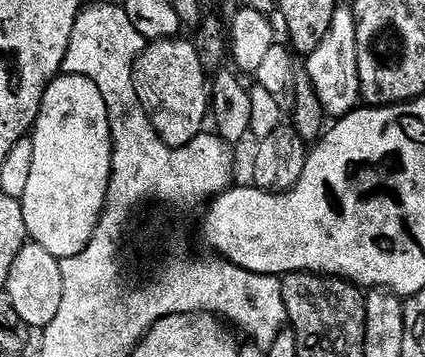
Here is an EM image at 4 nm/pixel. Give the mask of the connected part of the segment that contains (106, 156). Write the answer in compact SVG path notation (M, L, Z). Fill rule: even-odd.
M63 73L57 75L42 97L36 126L31 130L30 138L34 145L34 165L31 166L30 181L26 184L22 200L28 238L42 245L42 249L46 249L46 253L55 259L78 257L78 253L90 245L90 239L100 223L112 177L112 130L106 101L102 101L98 85L86 77Z

